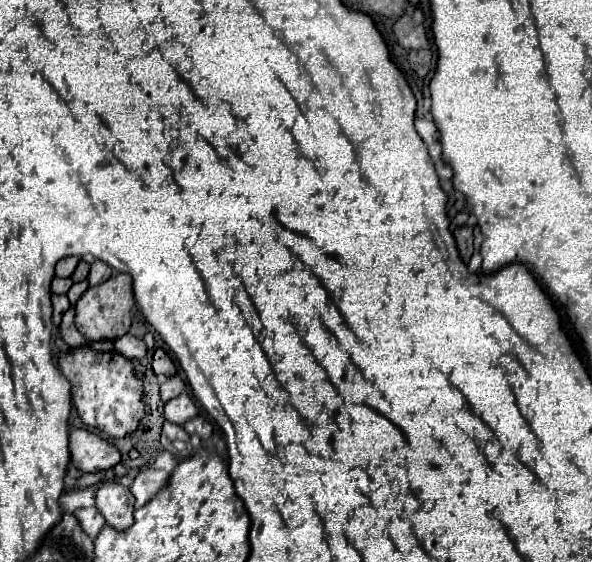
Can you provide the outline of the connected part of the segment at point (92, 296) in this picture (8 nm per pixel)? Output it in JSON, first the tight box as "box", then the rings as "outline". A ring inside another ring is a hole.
{"box":[75,261,135,341],"outline":[[[93,261],[87,281],[95,287],[89,287],[85,291],[85,295],[75,305],[75,309],[77,309],[77,327],[87,339],[93,339],[93,341],[101,341],[101,339],[115,341],[117,337],[123,337],[131,327],[131,311],[135,307],[131,277],[125,275],[125,273],[115,273],[113,277],[111,275],[113,275],[113,269],[109,265],[105,265],[103,261]]]}

